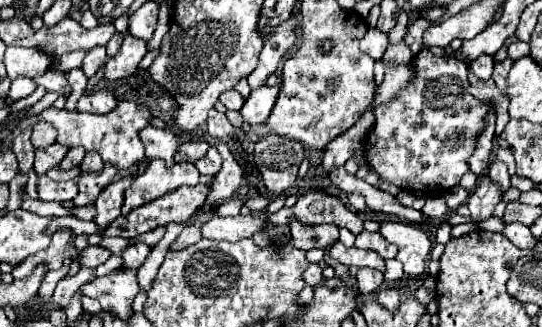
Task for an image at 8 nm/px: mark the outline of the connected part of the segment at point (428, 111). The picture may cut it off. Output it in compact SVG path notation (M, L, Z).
M421 49L417 57L419 61L417 61L415 79L403 91L399 91L399 95L393 101L379 105L375 109L377 121L367 137L365 155L369 165L375 169L375 173L383 183L393 183L399 189L415 191L415 193L433 191L433 189L451 189L459 185L461 177L469 171L467 159L473 155L479 143L479 135L487 125L485 117L493 101L481 101L471 93L467 93L469 69L465 63L455 59L435 57L427 49Z

